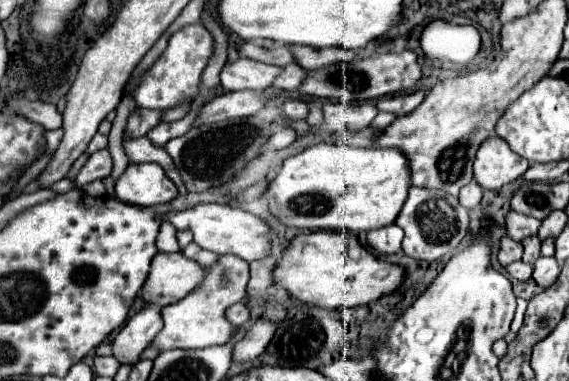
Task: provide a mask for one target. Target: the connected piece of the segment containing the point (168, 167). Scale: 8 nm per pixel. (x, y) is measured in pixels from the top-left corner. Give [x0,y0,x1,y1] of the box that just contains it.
[124,137,186,195]

